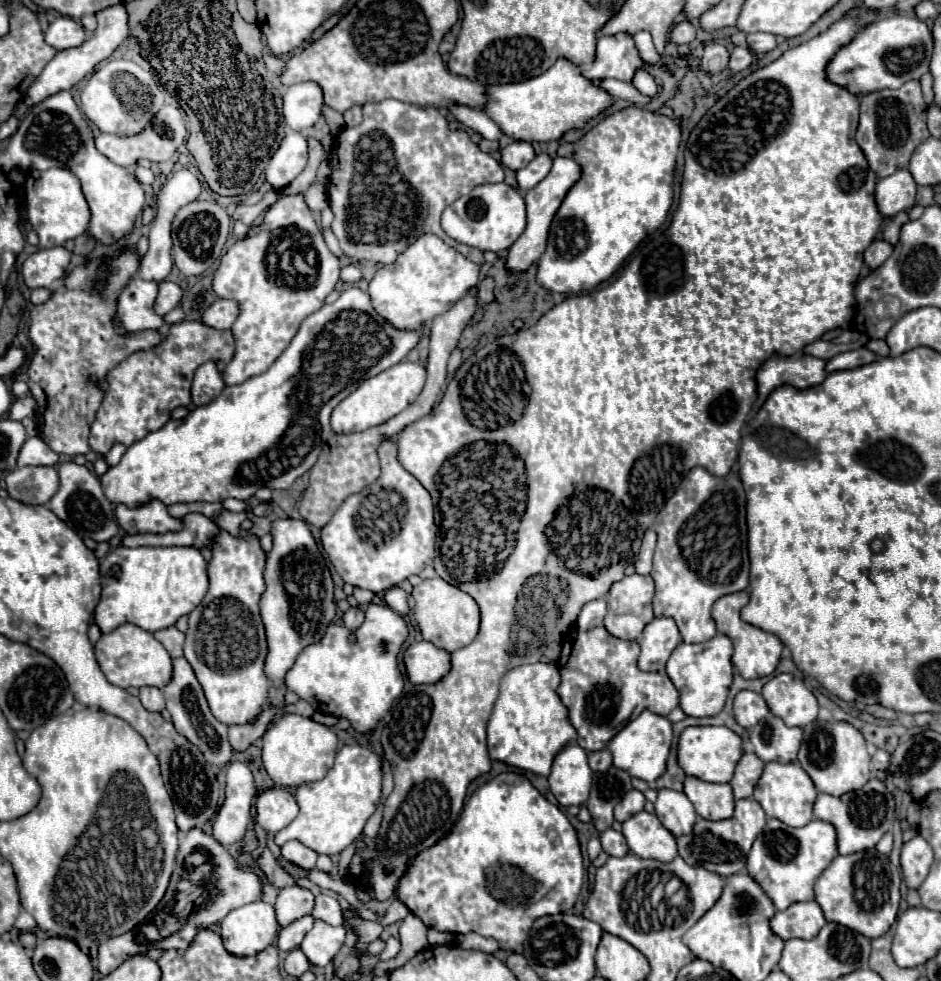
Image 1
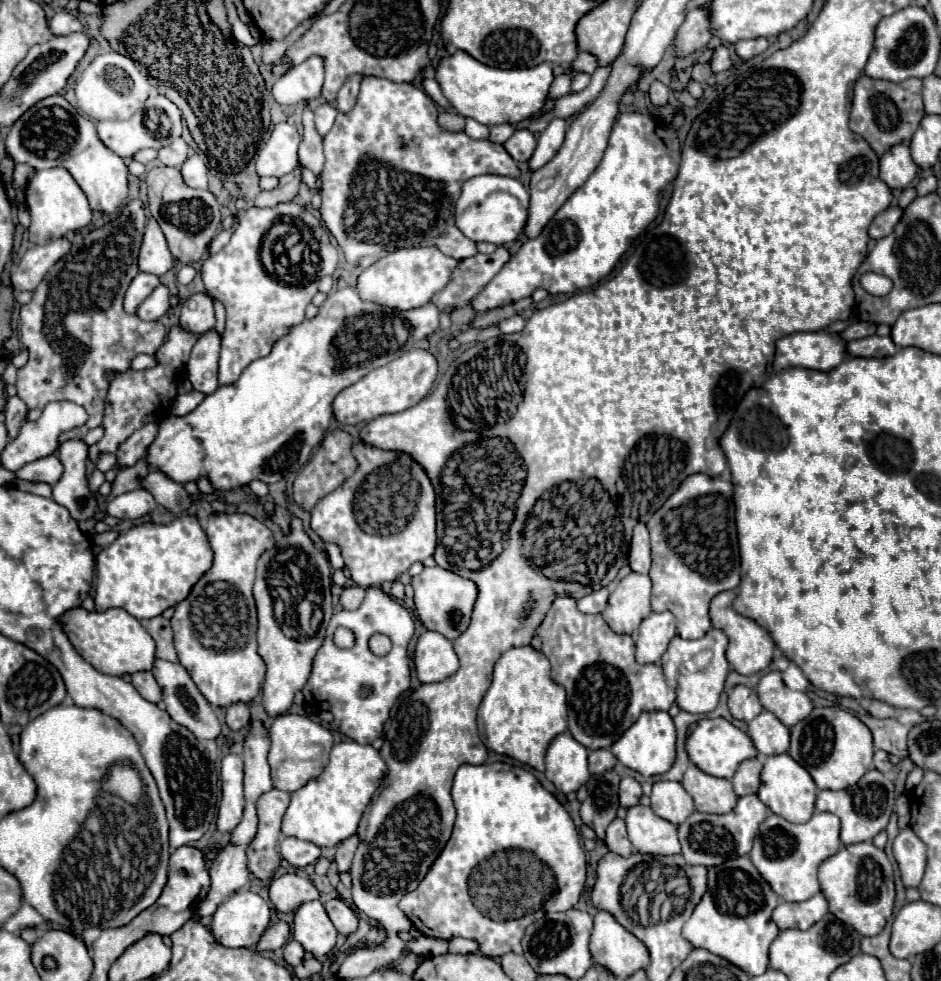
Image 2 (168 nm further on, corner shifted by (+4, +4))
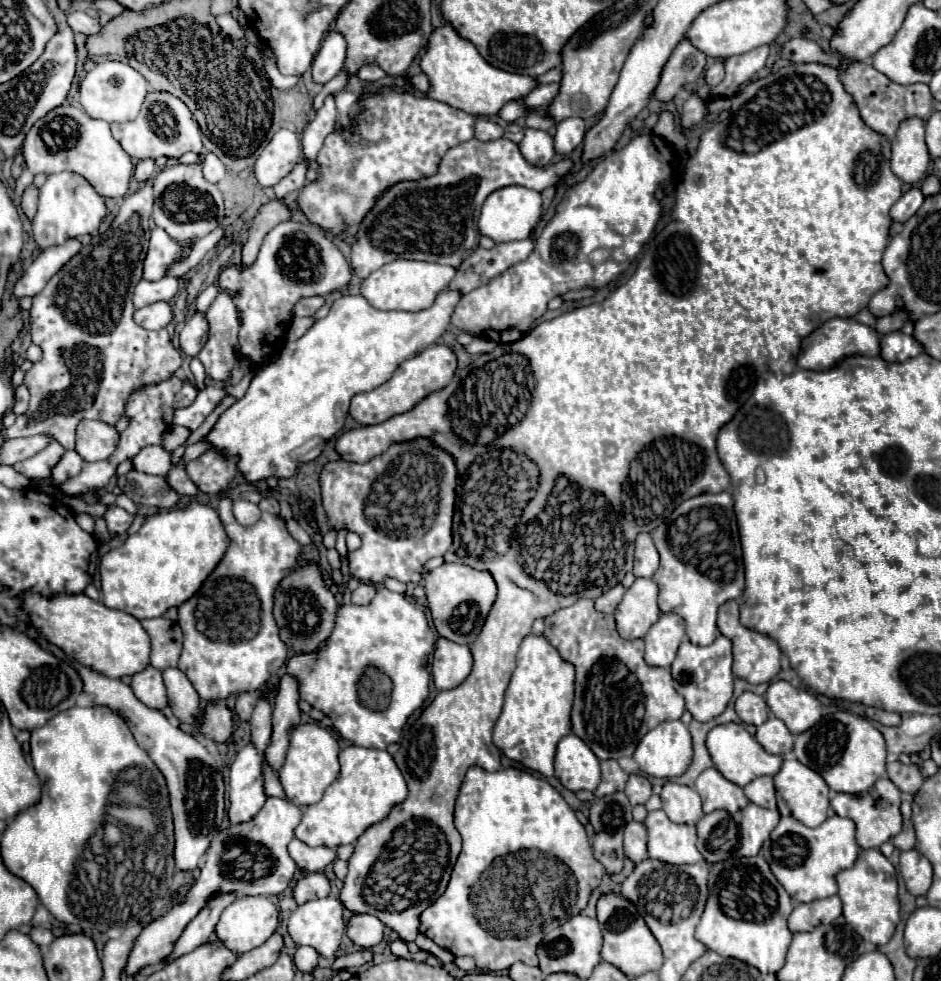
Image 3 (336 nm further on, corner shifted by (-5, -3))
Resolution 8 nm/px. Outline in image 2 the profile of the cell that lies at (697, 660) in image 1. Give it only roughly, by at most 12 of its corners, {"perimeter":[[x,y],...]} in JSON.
{"perimeter":[[674,637],[662,667],[678,667],[676,703],[710,713],[728,675],[728,637]]}

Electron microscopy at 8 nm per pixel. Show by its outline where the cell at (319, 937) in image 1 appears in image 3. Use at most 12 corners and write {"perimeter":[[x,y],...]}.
{"perimeter":[[309,900],[291,914],[295,944],[333,958],[345,934],[343,904]]}

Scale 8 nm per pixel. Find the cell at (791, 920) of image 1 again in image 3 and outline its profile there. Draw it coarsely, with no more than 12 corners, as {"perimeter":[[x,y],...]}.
{"perimeter":[[839,896],[797,904],[789,930],[811,932],[841,916]]}

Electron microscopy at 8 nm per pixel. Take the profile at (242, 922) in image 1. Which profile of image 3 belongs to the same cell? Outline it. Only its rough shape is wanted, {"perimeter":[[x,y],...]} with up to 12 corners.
{"perimeter":[[265,896],[229,904],[217,938],[235,954],[259,948],[277,928]]}

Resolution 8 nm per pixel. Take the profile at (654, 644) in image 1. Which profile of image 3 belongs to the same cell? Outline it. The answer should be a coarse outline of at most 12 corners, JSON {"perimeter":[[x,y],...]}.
{"perimeter":[[661,614],[645,634],[645,662],[669,668],[685,638],[677,614]]}

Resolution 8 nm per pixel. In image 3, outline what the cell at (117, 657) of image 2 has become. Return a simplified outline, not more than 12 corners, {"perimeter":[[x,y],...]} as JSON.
{"perimeter":[[85,594],[23,606],[69,658],[123,678],[149,666],[141,622]]}

